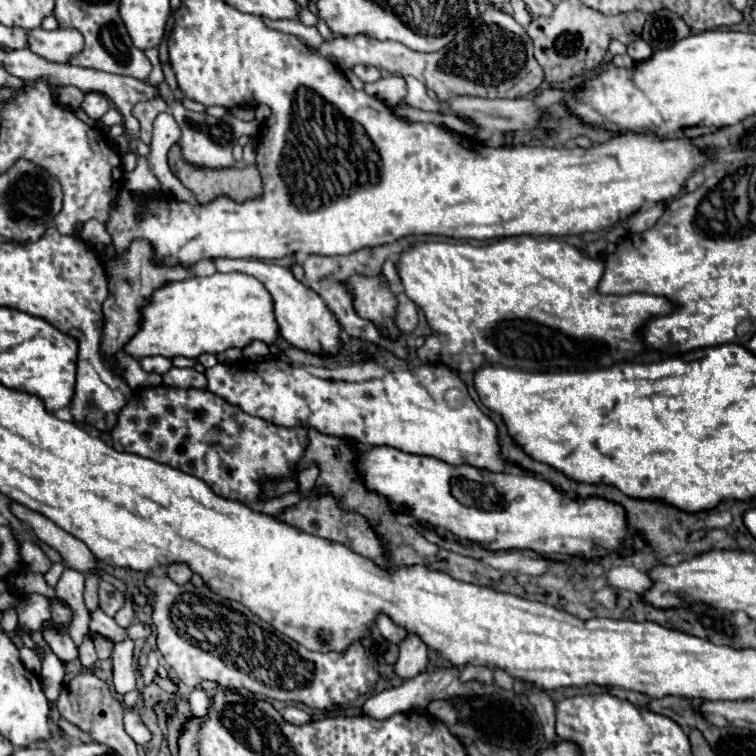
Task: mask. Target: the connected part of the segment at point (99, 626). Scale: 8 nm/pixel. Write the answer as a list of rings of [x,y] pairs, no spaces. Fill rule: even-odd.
[[[97,608],[90,614],[89,629],[108,637],[114,643],[125,639],[125,629],[117,625],[112,617]]]

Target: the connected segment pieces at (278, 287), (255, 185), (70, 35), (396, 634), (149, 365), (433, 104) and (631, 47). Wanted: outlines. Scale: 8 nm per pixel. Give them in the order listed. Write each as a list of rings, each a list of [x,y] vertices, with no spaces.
[[[216,259],[214,265],[218,271],[248,273],[248,275],[256,277],[268,289],[268,293],[274,299],[274,315],[276,315],[276,321],[280,327],[280,335],[290,345],[294,345],[302,351],[314,353],[314,355],[336,355],[342,349],[342,341],[340,341],[342,325],[332,315],[332,311],[322,301],[322,297],[316,291],[312,291],[310,287],[306,287],[304,283],[296,281],[294,275],[290,273],[290,269],[270,265],[270,263],[264,263],[258,259]]]
[[[176,143],[170,153],[168,153],[168,163],[174,171],[174,175],[196,195],[198,203],[208,203],[220,195],[228,195],[234,201],[246,201],[252,197],[260,197],[262,193],[262,181],[260,181],[260,173],[256,169],[256,165],[250,167],[228,167],[228,169],[208,169],[208,167],[196,167],[188,161],[182,159],[180,153],[180,145]]]
[[[36,27],[28,31],[28,47],[32,53],[44,59],[60,63],[60,61],[68,61],[70,57],[82,51],[84,37],[76,29],[46,31],[42,27]]]
[[[380,615],[378,619],[376,619],[376,627],[378,627],[378,631],[390,641],[390,643],[400,643],[400,641],[404,641],[406,639],[406,631],[402,629],[402,627],[398,627],[398,625],[394,625],[386,615]]]
[[[160,355],[144,357],[144,359],[140,359],[140,365],[142,365],[144,371],[156,371],[156,373],[162,375],[162,373],[166,373],[172,367],[172,359],[164,359]]]
[[[408,77],[408,95],[400,101],[400,105],[410,105],[414,109],[422,109],[422,111],[438,111],[438,109],[444,109],[446,113],[450,113],[448,105],[446,103],[438,103],[438,101],[432,101],[426,93],[426,87],[414,79],[414,77]]]
[[[636,39],[636,41],[628,43],[628,55],[634,61],[644,61],[644,59],[648,59],[652,55],[652,49],[644,39]]]

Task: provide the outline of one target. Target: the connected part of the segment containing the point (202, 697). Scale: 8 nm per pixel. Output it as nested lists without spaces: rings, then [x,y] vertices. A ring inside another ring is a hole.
[[[196,687],[196,689],[190,693],[188,703],[190,703],[190,709],[192,709],[192,715],[194,715],[194,717],[200,717],[200,719],[202,719],[202,717],[208,713],[210,699],[206,697],[206,693],[204,693],[200,687]]]

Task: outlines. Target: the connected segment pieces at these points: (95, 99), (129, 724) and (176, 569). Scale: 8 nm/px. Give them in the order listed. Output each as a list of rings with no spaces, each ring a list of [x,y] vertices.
[[[86,93],[84,101],[82,101],[82,109],[84,109],[84,113],[86,113],[90,119],[98,121],[98,119],[110,109],[110,103],[108,103],[108,99],[106,99],[104,95],[100,95],[100,93]]]
[[[126,711],[124,713],[124,727],[126,727],[126,733],[138,743],[138,745],[144,745],[150,741],[150,731],[146,729],[146,725],[142,723],[138,711]]]
[[[176,563],[176,565],[166,567],[166,575],[168,575],[174,583],[184,585],[184,583],[188,583],[188,581],[190,581],[192,571],[190,571],[190,567],[188,567],[188,565],[184,565],[184,563]]]

